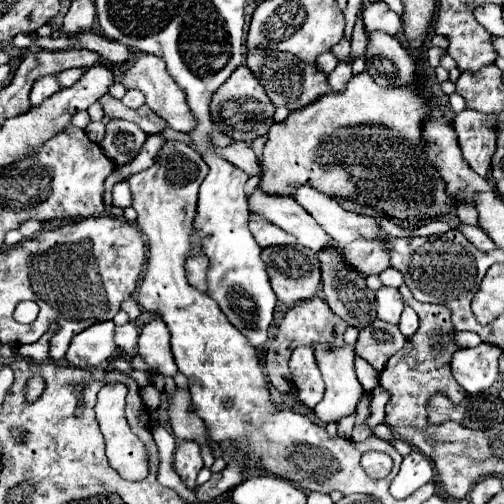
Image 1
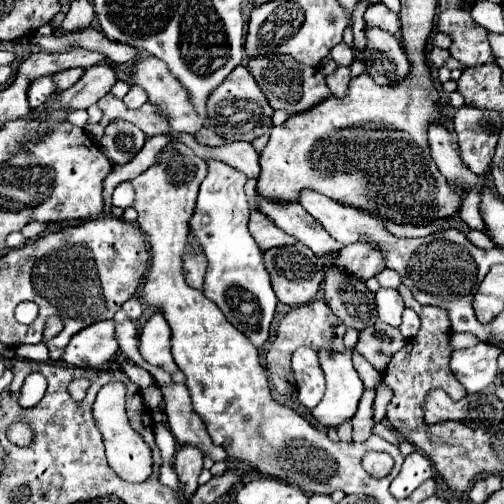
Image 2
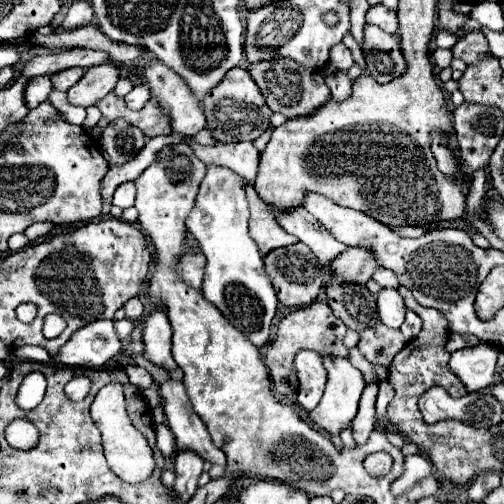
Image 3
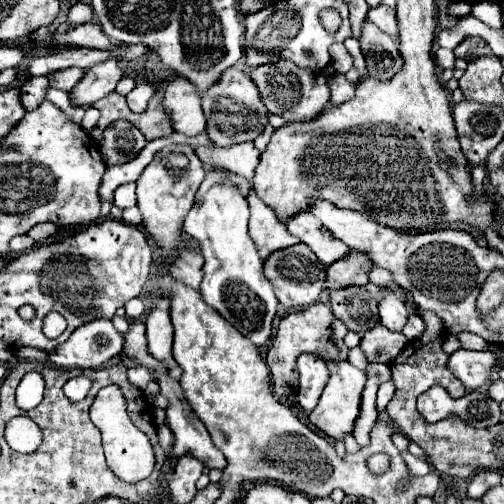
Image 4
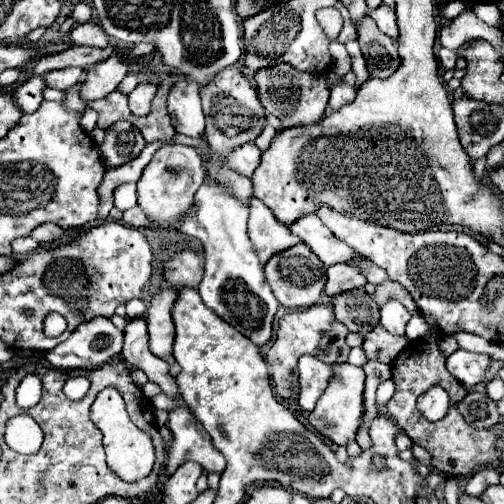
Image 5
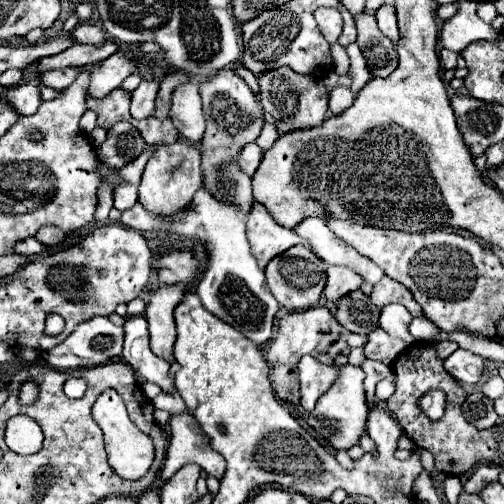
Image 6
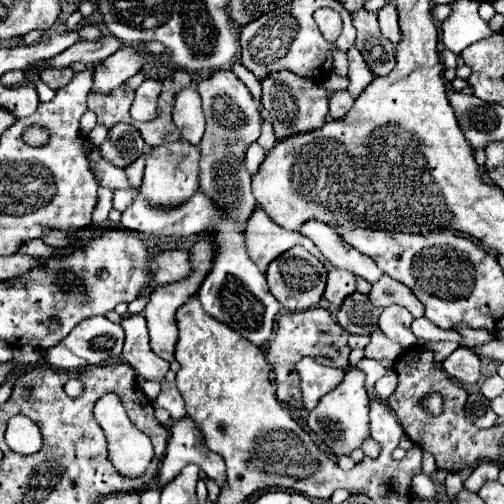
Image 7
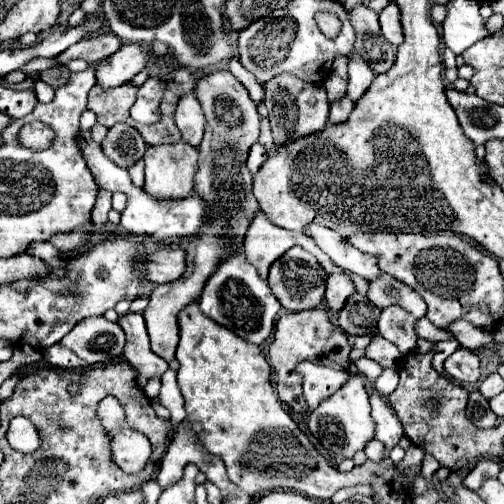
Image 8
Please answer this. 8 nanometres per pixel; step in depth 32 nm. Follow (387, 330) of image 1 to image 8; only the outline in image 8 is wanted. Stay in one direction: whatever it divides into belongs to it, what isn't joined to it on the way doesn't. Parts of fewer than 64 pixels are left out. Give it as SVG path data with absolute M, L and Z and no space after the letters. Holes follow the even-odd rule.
M380 334L372 336L372 342L366 348L366 356L376 360L382 368L396 368L400 360L400 350L390 340L384 340Z

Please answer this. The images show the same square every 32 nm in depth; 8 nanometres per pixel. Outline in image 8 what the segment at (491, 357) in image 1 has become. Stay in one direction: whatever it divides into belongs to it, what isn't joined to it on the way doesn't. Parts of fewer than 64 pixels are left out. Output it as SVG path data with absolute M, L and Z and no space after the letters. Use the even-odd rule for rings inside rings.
M458 348L446 358L444 370L450 378L462 384L474 384L480 378L480 358L468 348Z

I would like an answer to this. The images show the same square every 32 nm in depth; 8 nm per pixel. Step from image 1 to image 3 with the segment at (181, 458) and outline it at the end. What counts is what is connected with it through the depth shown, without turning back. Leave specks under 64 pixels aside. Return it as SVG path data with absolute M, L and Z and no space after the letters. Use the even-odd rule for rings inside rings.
M180 450L174 458L174 472L176 472L174 494L188 502L198 488L196 482L202 474L202 458L194 450Z

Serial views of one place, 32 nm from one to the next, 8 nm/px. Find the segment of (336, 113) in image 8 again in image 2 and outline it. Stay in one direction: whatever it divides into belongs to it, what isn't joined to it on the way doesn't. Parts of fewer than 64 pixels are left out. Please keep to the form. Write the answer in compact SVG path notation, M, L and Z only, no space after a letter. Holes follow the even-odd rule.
M338 66L330 76L326 76L326 84L330 86L334 96L340 96L340 94L344 96L348 82L350 82L350 68L348 66Z

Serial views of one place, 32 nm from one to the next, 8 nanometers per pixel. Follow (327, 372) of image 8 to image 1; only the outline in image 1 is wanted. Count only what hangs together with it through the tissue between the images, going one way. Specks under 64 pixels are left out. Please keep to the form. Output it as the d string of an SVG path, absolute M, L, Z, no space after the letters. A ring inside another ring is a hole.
M300 346L292 352L290 358L290 374L296 386L298 398L308 406L314 408L324 394L324 382L320 370L316 366L316 358L310 346Z

